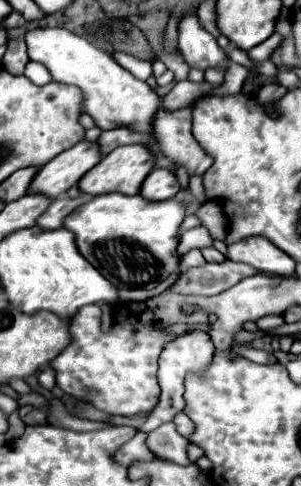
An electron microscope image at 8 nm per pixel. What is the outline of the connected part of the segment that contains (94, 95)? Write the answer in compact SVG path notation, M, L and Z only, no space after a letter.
M38 27L30 29L24 35L28 57L30 61L42 63L58 83L76 85L84 93L84 111L96 121L100 129L116 129L116 127L130 127L142 133L152 131L152 119L158 107L164 109L182 109L192 105L196 97L204 93L212 93L212 85L206 81L192 83L192 81L178 81L174 89L160 99L146 81L136 79L130 71L120 67L106 51L92 45L84 35L76 35L62 27Z

